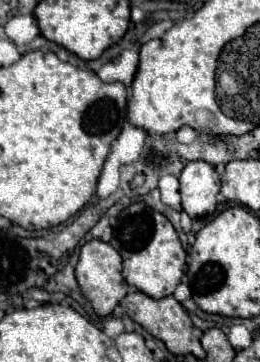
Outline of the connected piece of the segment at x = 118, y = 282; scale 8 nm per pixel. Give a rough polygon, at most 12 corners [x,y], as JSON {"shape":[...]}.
{"shape":[[111,244],[81,246],[75,276],[99,316],[129,292]]}

